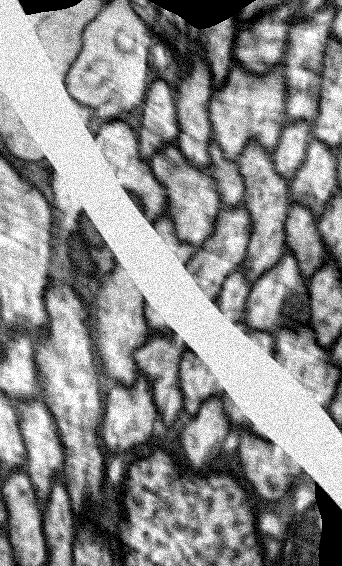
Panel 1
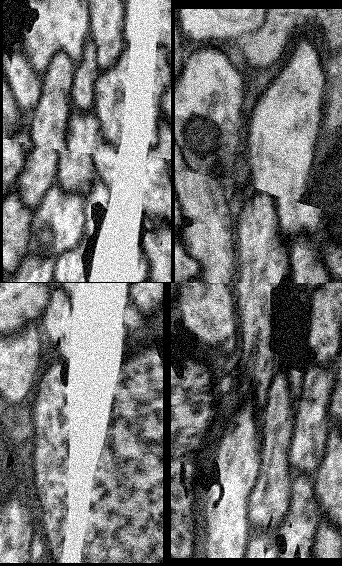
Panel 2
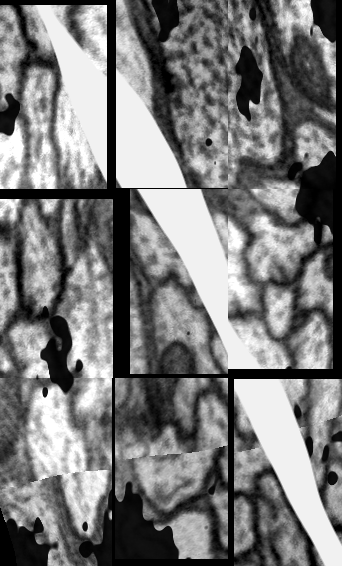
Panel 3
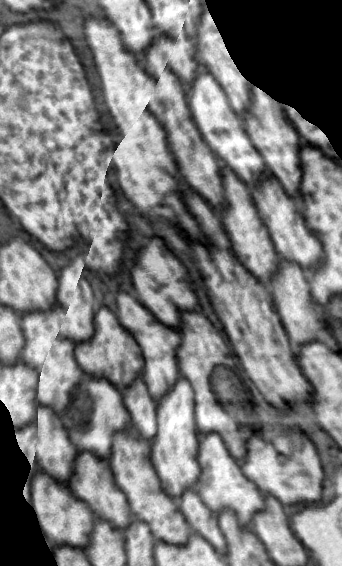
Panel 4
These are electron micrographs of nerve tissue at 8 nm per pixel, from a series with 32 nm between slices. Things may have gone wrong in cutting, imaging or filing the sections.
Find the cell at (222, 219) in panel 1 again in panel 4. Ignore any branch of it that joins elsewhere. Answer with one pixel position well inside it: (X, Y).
(176, 444)

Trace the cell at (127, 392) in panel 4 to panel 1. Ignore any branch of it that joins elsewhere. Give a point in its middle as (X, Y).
(232, 295)

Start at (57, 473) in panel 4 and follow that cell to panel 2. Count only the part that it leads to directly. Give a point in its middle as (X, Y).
(10, 243)

